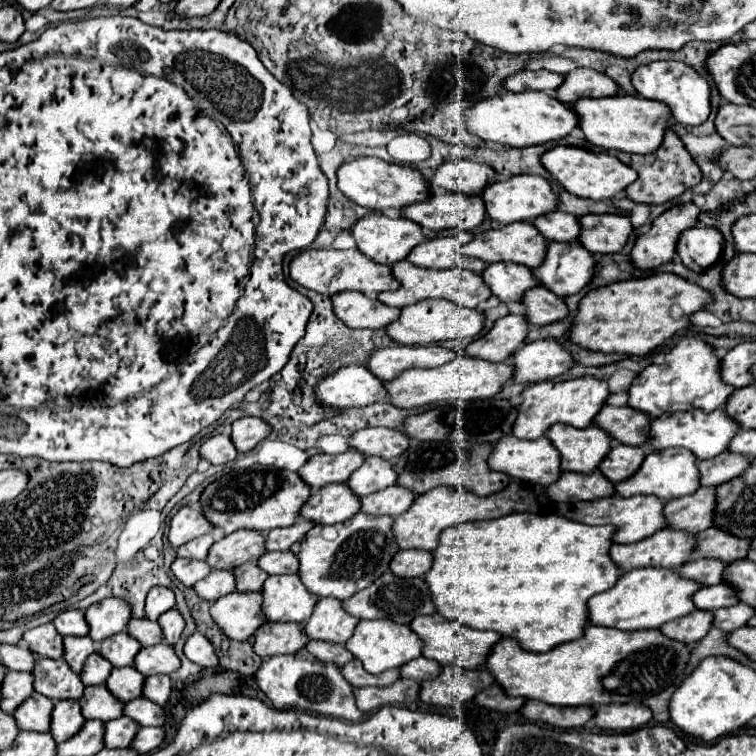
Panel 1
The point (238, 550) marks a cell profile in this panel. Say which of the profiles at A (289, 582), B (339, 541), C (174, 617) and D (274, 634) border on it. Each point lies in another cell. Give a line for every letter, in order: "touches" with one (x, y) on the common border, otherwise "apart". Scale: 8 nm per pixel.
A: apart
B: apart
C: apart
D: apart

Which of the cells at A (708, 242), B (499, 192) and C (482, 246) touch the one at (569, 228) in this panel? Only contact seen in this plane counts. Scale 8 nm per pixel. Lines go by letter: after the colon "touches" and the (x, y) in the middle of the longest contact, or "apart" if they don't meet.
A: apart
B: touches (543, 214)
C: touches (538, 231)

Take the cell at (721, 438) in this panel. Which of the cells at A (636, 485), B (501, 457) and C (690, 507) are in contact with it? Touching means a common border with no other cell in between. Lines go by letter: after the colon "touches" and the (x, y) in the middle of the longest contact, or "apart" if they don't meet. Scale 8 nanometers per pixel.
A: touches (677, 447)
B: apart
C: apart

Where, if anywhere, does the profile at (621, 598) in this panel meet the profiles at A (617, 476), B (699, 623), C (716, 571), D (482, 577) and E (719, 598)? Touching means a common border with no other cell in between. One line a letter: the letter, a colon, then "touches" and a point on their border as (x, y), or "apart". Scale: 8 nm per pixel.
A: apart
B: touches (677, 617)
C: touches (689, 578)
D: touches (598, 593)
E: touches (692, 596)

